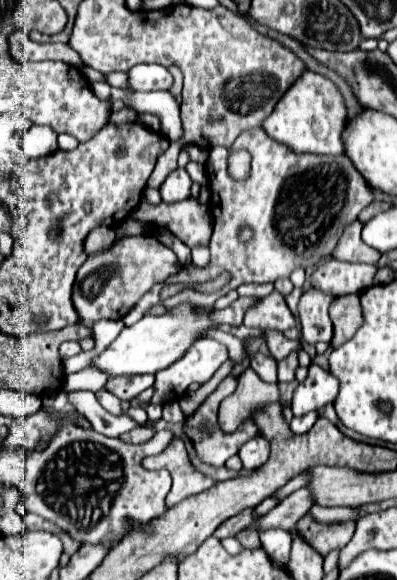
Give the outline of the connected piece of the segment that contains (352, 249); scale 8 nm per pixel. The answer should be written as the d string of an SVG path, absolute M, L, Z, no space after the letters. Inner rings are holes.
M359 220L347 224L347 228L345 228L343 236L339 238L339 242L337 242L335 250L331 252L331 256L335 260L345 260L345 262L377 264L377 260L381 258L381 252L377 252L375 248L363 244L361 230L363 230L363 222L359 222Z

